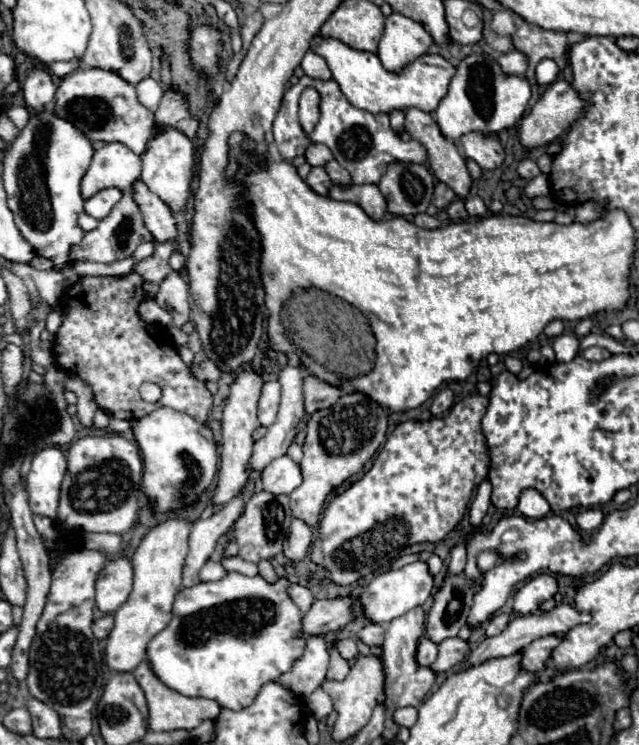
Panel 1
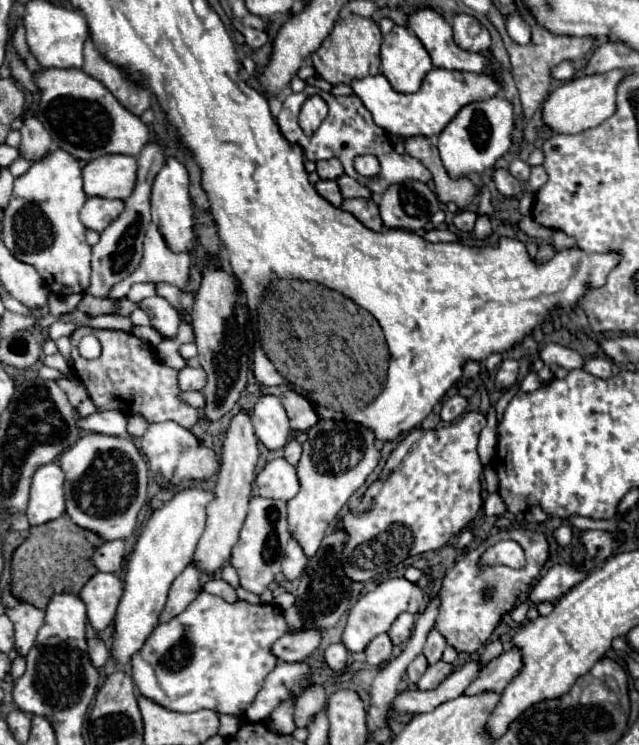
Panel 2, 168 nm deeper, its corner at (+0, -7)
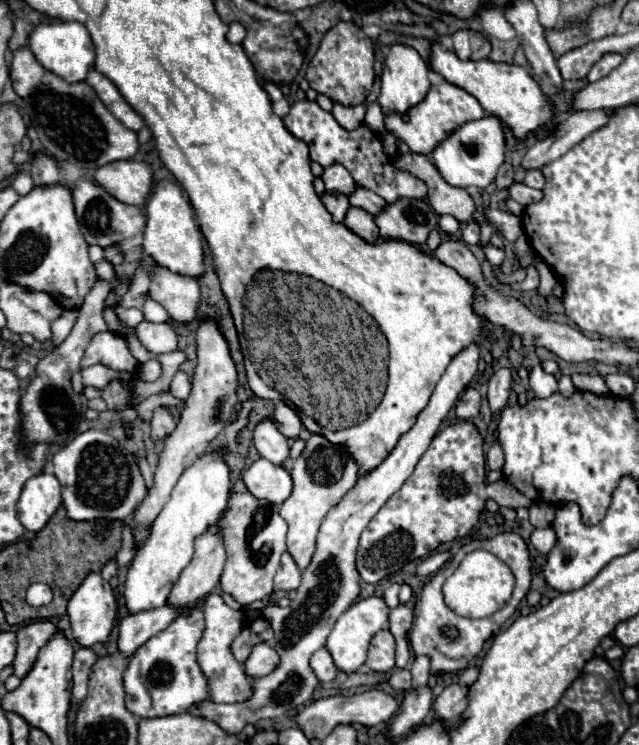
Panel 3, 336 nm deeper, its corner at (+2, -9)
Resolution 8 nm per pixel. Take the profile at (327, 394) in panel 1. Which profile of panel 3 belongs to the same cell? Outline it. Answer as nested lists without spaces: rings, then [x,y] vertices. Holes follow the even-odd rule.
[[[283,400],[277,402],[273,420],[277,422],[279,430],[281,430],[287,438],[299,438],[299,432],[303,430],[303,422],[301,422],[299,414],[297,414],[291,406],[287,406]]]

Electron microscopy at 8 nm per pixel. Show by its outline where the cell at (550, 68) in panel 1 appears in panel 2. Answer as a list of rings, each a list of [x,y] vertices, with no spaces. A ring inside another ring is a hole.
[[[565,60],[565,62],[561,62],[555,70],[553,70],[553,78],[555,80],[561,80],[561,82],[565,82],[565,80],[571,80],[573,76],[575,76],[575,62],[573,60]]]

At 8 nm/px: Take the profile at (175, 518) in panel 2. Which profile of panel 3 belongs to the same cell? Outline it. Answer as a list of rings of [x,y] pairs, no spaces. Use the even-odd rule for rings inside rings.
[[[221,452],[201,456],[191,468],[187,468],[175,488],[171,498],[163,506],[161,514],[149,524],[147,538],[139,544],[135,558],[129,564],[129,574],[125,582],[125,604],[131,614],[139,614],[149,608],[159,608],[167,602],[167,596],[177,582],[181,570],[193,558],[193,542],[205,532],[207,526],[215,524],[221,512],[227,508],[231,492],[229,468]]]

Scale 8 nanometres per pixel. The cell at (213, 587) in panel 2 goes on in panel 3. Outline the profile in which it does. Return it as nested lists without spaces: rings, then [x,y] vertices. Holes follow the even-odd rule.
[[[209,594],[203,602],[205,612],[205,632],[197,646],[197,660],[209,678],[209,694],[213,702],[245,702],[253,696],[253,682],[245,668],[231,656],[229,644],[233,642],[233,636],[241,630],[241,624],[245,620],[245,614],[241,610],[233,610],[225,604],[225,600],[219,594]]]

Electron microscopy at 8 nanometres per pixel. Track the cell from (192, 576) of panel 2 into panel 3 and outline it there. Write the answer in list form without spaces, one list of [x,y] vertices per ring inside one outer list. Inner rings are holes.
[[[165,604],[155,610],[129,614],[121,620],[119,626],[119,650],[123,654],[135,654],[141,644],[145,644],[157,632],[165,630],[177,616],[181,616],[181,612],[183,608]]]

